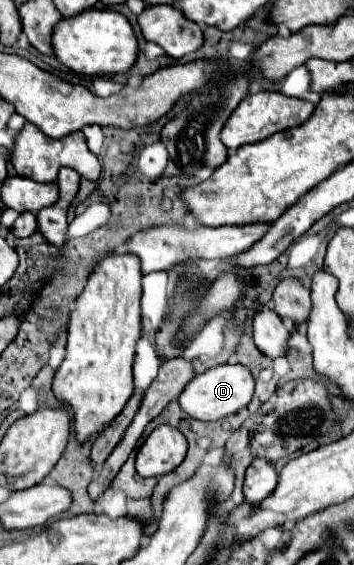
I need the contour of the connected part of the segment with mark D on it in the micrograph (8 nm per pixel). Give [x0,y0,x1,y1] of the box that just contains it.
[179,365,253,421]

